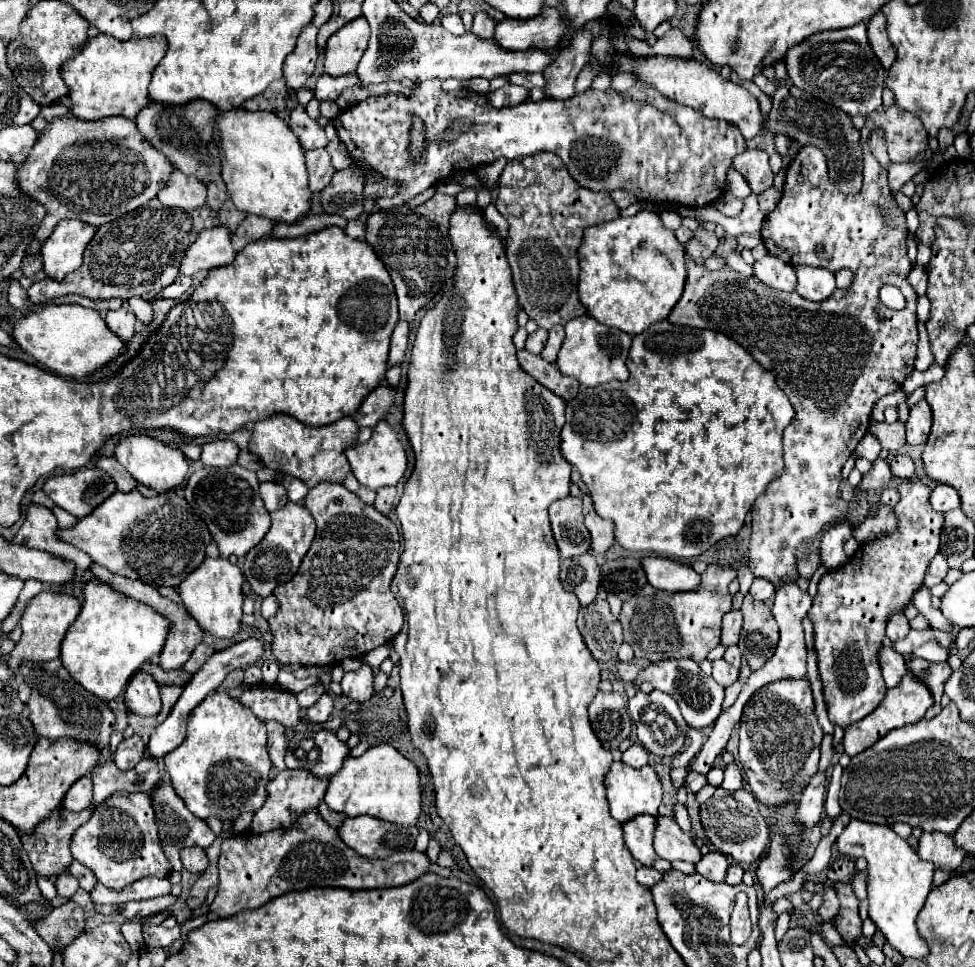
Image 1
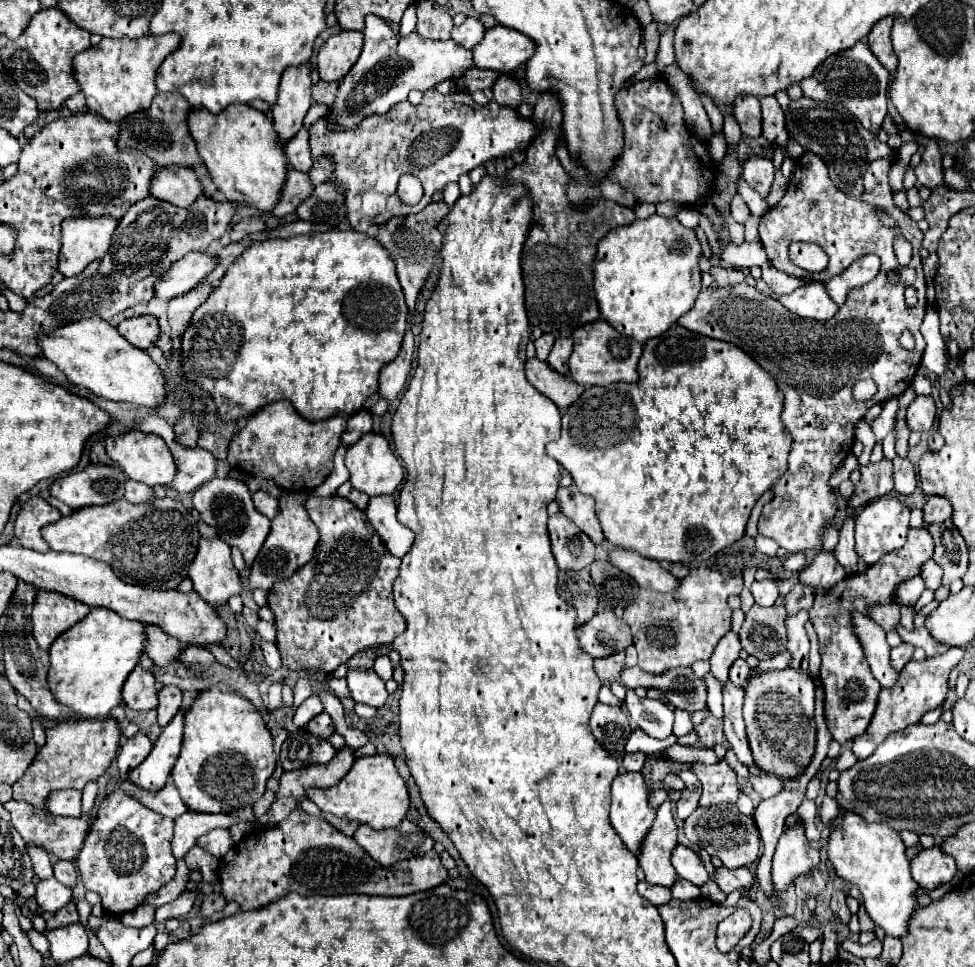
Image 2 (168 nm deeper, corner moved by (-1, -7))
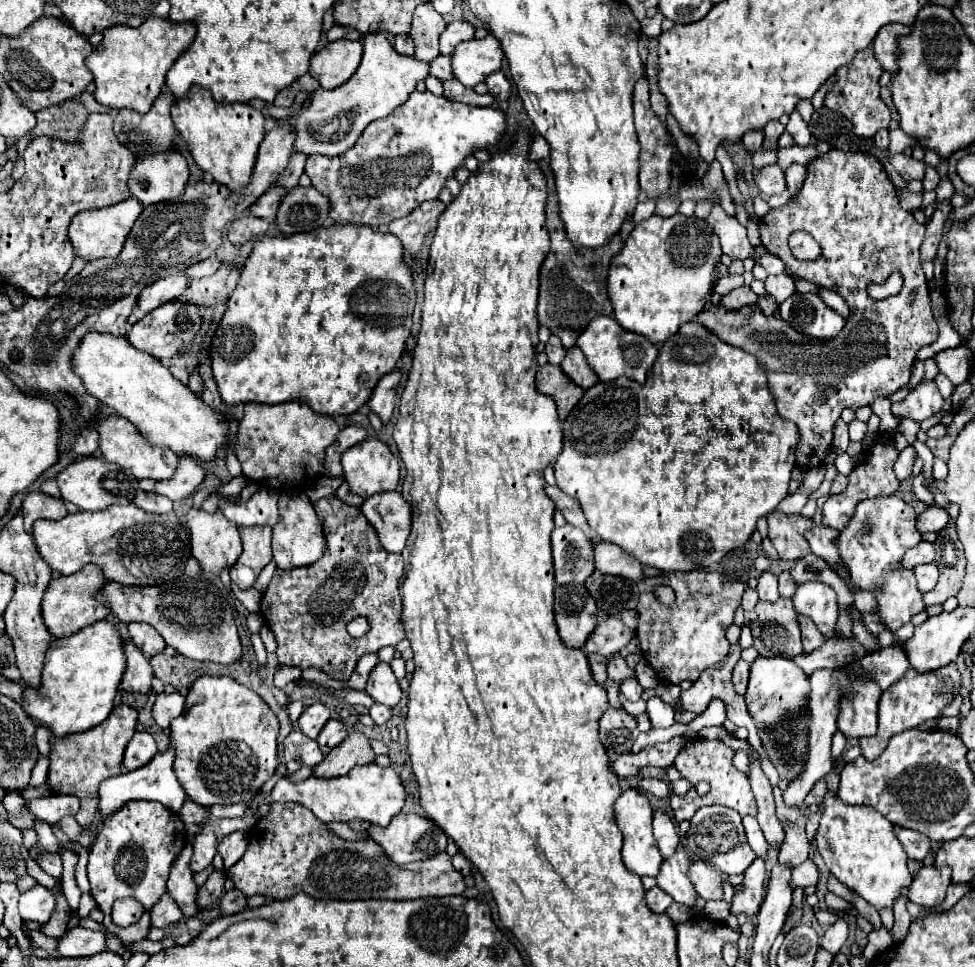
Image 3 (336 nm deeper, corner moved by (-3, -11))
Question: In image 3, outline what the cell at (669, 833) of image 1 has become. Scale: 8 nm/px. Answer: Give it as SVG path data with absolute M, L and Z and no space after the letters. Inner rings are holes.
M692 861L688 879L692 881L696 893L710 901L710 899L722 899L722 875L714 867L702 863L702 861Z

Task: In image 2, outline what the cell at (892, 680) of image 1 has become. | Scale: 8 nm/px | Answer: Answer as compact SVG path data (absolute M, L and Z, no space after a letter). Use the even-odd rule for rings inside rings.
M852 613L852 615L856 621L854 631L860 637L860 645L864 645L864 653L874 677L880 681L882 687L896 685L898 673L890 665L890 645L886 643L884 629L880 629L876 623L872 623L872 619L868 619L862 613Z

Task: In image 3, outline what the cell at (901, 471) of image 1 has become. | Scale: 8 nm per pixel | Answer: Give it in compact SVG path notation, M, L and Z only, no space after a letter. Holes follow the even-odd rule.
M906 447L900 455L898 455L898 461L894 463L894 473L898 477L898 481L904 481L912 475L912 463L914 463L914 457L916 457L916 451L914 447Z

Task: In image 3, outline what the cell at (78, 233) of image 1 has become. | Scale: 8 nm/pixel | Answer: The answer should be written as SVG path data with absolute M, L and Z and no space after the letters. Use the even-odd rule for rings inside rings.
M126 199L112 207L78 213L68 227L68 237L74 247L76 257L80 257L84 261L94 261L100 257L116 257L122 251L124 239L126 239L128 231L132 229L136 217L140 215L140 211L142 211L142 205L138 205L136 199Z

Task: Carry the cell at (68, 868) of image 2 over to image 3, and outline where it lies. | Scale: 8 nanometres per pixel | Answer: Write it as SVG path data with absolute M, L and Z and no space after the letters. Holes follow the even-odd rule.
M56 853L56 855L44 855L44 857L40 859L40 867L42 867L48 875L52 875L54 879L62 877L62 859L60 859L58 853Z

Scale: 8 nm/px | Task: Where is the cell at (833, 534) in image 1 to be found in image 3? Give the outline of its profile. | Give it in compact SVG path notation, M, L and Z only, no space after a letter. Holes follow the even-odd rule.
M822 581L802 583L796 587L796 595L792 597L792 601L798 613L812 617L824 637L834 637L834 625L838 619L838 597L830 585Z

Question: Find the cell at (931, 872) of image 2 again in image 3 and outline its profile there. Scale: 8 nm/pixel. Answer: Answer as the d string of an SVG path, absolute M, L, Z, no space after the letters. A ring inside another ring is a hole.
M922 867L914 875L914 881L908 889L908 899L930 909L944 901L950 881L950 867Z

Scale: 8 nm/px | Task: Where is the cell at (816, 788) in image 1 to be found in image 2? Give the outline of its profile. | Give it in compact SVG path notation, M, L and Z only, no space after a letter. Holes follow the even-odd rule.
M804 823L786 829L778 841L772 865L772 883L776 895L782 895L800 875L806 875L820 861L820 853L804 837Z

